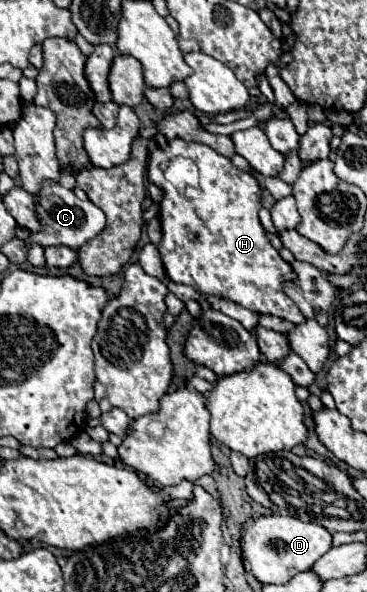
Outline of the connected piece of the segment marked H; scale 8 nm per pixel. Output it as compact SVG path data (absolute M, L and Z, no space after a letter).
M172 139L166 147L154 145L150 149L148 179L164 191L158 215L162 223L162 241L158 247L164 263L164 275L170 281L192 285L200 293L234 301L260 315L274 315L296 325L306 321L298 305L286 295L286 291L282 291L282 283L296 279L296 273L266 237L258 217L262 207L262 185L254 175L236 169L228 157L202 143Z

